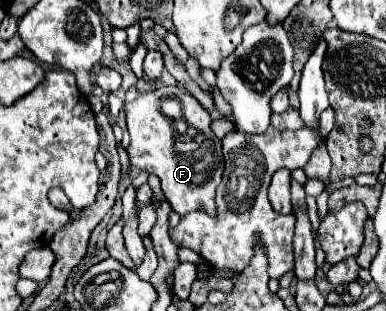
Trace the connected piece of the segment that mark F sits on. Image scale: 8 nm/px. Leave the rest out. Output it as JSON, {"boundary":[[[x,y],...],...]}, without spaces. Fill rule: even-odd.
{"boundary":[[[162,87],[150,93],[142,93],[136,101],[126,103],[126,121],[130,131],[130,169],[144,169],[148,173],[156,173],[162,181],[162,191],[172,205],[172,209],[184,217],[190,211],[206,211],[208,215],[216,213],[214,193],[222,179],[224,157],[222,157],[222,141],[210,129],[208,111],[188,93],[188,91],[170,91],[170,87]],[[168,97],[176,97],[182,105],[184,121],[188,125],[188,133],[182,137],[174,131],[172,119],[166,117],[162,109],[162,101]]]}

